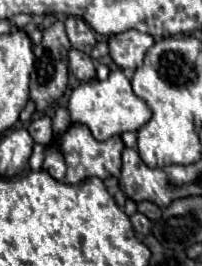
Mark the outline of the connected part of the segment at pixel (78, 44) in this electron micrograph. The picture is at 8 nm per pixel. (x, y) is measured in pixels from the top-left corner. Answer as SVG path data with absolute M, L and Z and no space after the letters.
M67 16L67 20L65 20L65 32L67 32L67 36L69 36L71 48L81 50L81 52L85 52L85 54L89 54L89 52L93 50L93 46L97 44L93 30L91 30L91 28L87 26L87 22L83 22L81 18Z

